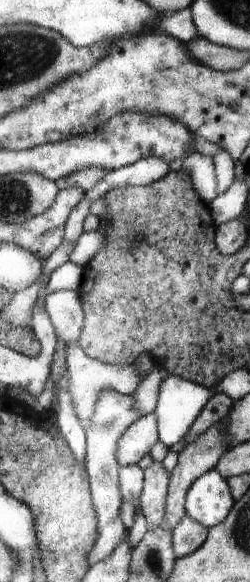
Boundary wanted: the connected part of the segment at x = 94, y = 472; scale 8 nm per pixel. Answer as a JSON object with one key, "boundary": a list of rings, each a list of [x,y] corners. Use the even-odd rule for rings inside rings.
{"boundary":[[[105,390],[99,399],[95,414],[87,424],[88,456],[86,467],[92,484],[94,503],[100,516],[100,535],[98,544],[90,554],[90,566],[109,558],[127,539],[129,528],[122,517],[126,500],[122,491],[120,476],[122,464],[119,458],[121,439],[124,434],[140,419],[144,412],[135,395],[126,395],[115,390]]]}

